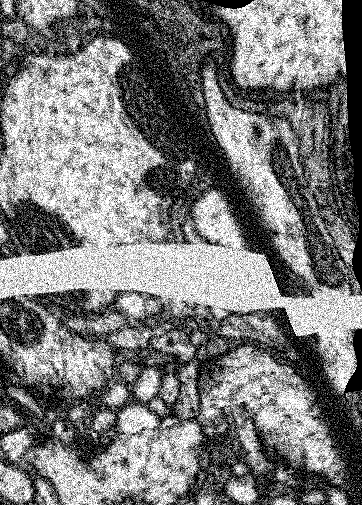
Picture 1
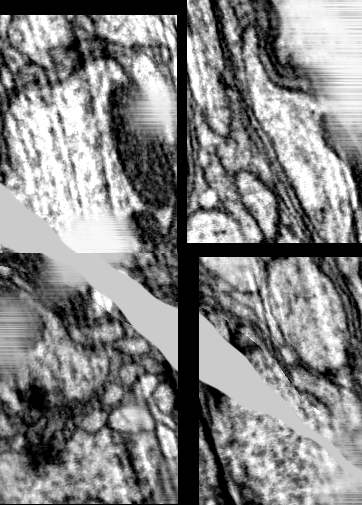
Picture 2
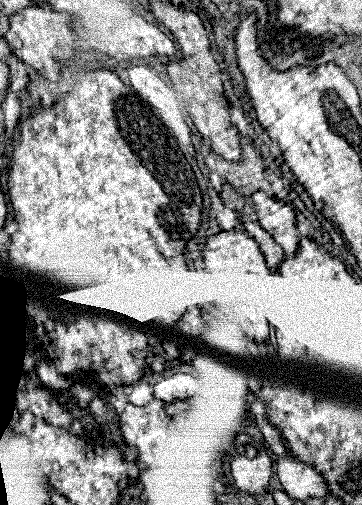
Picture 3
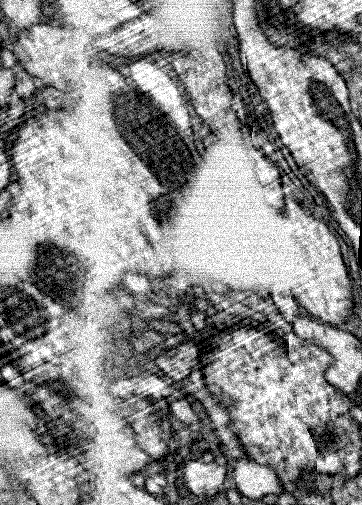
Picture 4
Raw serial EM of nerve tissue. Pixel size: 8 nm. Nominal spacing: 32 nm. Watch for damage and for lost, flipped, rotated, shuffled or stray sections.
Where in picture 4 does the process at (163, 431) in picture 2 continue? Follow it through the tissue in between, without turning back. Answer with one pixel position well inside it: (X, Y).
(180, 408)

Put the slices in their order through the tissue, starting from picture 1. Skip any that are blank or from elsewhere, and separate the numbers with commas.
1, 2, 3, 4

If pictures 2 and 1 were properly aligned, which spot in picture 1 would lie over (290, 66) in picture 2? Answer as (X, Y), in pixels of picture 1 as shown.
(247, 85)

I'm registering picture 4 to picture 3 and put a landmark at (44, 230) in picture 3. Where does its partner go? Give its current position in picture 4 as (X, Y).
(44, 198)

